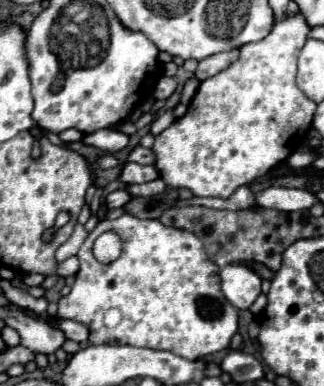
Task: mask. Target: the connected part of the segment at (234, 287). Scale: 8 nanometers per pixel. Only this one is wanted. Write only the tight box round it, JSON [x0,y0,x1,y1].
[220,264,262,310]

